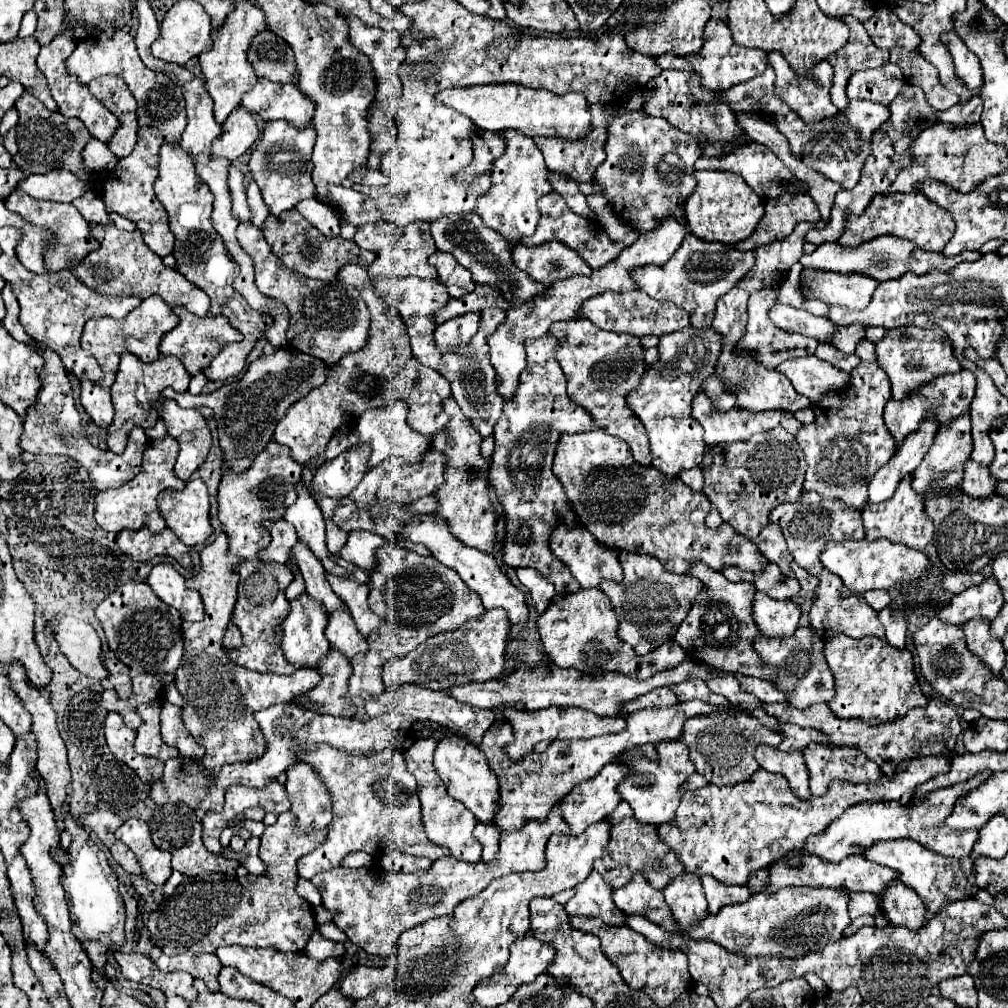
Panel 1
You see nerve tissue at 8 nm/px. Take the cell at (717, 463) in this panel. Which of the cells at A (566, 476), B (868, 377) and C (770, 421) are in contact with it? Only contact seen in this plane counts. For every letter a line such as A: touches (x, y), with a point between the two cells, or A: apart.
A: touches (737, 531)
B: touches (805, 460)
C: touches (754, 435)

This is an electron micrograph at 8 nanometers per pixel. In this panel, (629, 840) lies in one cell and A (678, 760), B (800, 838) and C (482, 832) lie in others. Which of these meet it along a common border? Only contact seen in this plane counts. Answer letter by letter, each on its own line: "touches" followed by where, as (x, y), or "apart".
A: touches (635, 816)
B: touches (669, 848)
C: apart

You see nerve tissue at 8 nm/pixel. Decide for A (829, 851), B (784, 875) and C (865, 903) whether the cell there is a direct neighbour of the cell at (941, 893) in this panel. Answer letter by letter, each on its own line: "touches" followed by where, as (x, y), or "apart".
A: touches (919, 844)
B: touches (881, 864)
C: apart

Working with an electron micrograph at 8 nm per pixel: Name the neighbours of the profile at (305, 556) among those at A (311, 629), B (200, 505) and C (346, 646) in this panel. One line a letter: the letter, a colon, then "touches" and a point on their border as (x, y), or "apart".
A: touches (317, 600)
B: apart
C: touches (337, 609)

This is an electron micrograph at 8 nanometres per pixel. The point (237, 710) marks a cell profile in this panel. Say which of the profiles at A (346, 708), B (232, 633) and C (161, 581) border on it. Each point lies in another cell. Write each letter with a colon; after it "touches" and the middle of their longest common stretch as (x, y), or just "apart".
A: touches (319, 681)
B: touches (223, 636)
C: touches (201, 602)

